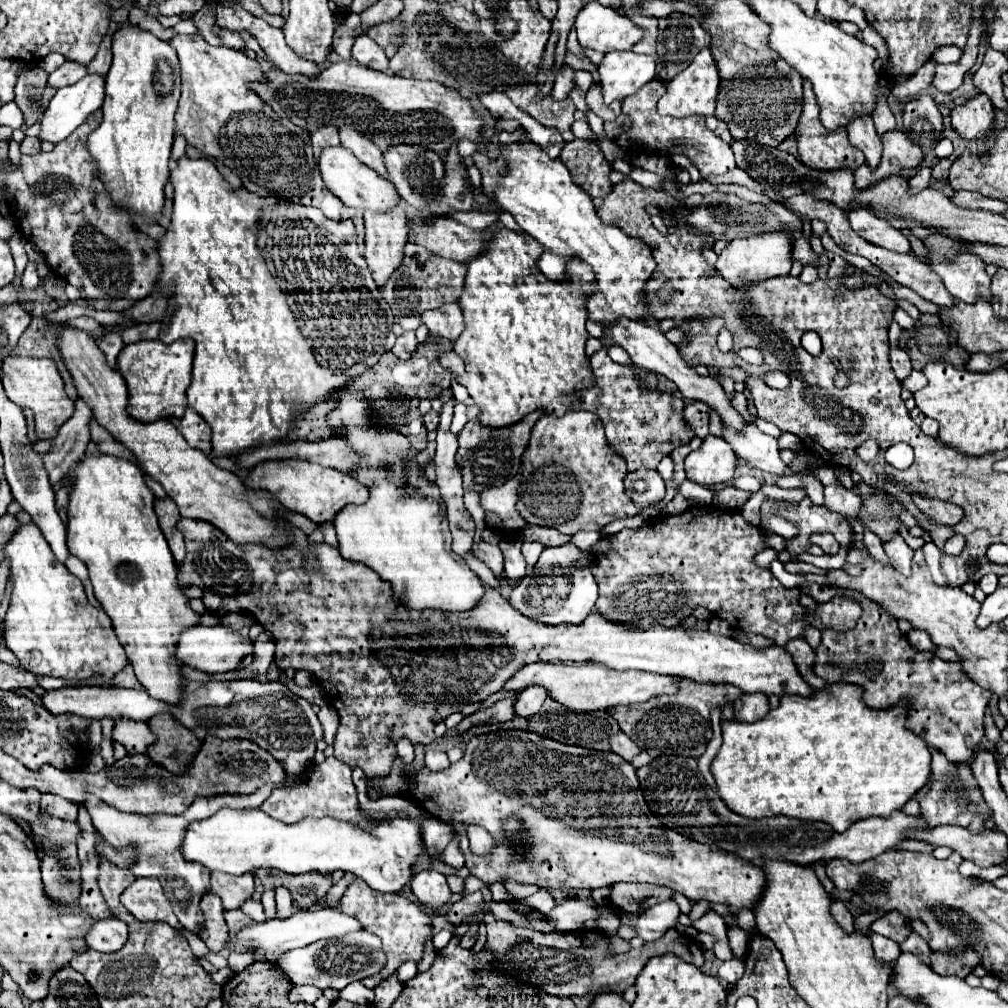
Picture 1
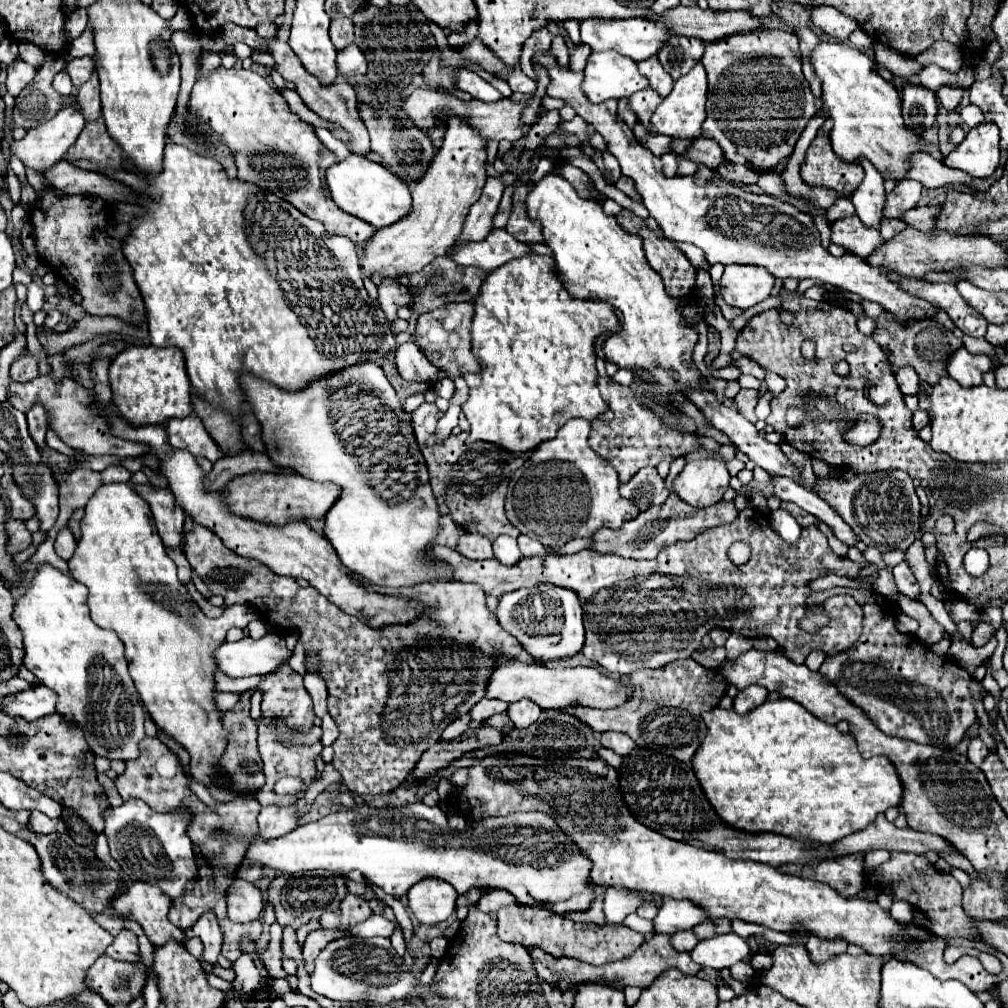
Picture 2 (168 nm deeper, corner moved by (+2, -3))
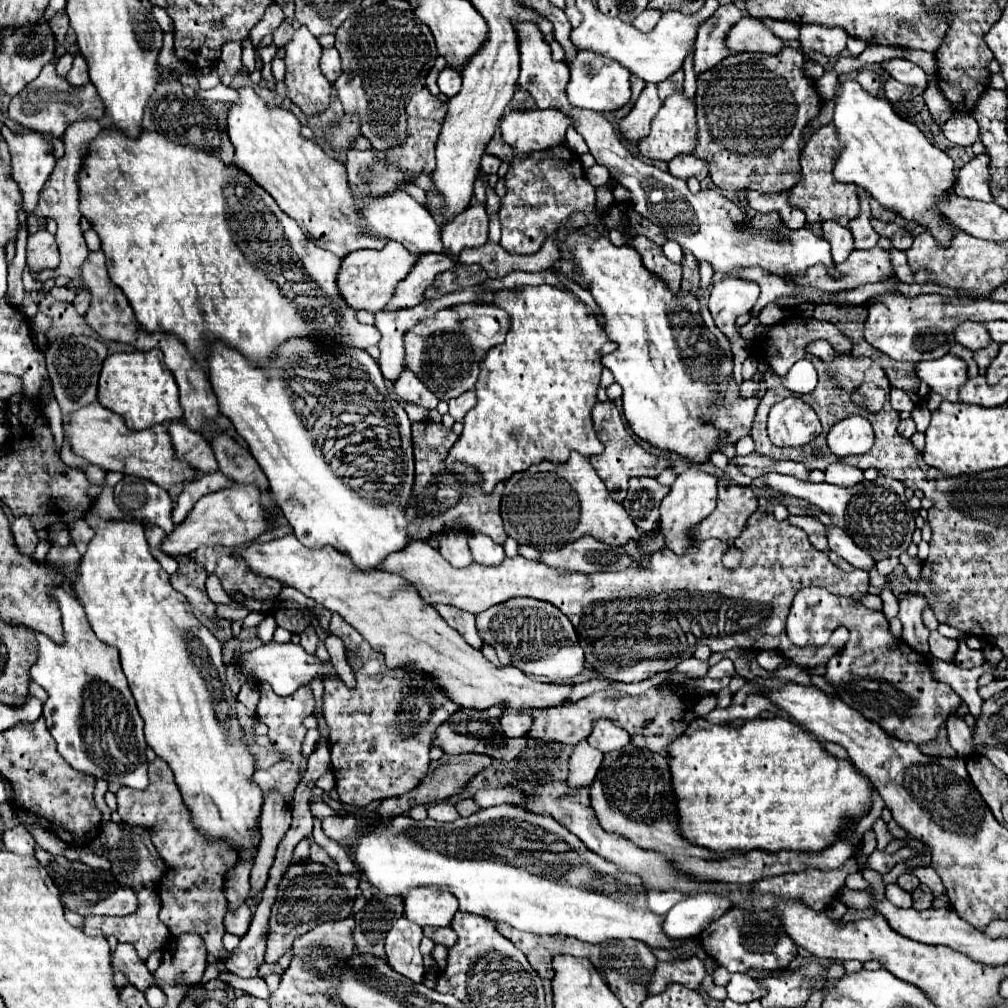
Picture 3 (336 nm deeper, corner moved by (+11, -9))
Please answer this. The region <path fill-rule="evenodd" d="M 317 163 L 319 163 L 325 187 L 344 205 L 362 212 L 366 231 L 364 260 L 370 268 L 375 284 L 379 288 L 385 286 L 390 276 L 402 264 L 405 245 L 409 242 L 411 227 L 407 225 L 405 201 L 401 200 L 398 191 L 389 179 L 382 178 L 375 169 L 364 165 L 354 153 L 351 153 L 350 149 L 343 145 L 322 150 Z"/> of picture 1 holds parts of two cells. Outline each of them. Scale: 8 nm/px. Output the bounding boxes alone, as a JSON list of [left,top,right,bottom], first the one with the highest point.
[[317,145,401,214],[362,200,411,288]]

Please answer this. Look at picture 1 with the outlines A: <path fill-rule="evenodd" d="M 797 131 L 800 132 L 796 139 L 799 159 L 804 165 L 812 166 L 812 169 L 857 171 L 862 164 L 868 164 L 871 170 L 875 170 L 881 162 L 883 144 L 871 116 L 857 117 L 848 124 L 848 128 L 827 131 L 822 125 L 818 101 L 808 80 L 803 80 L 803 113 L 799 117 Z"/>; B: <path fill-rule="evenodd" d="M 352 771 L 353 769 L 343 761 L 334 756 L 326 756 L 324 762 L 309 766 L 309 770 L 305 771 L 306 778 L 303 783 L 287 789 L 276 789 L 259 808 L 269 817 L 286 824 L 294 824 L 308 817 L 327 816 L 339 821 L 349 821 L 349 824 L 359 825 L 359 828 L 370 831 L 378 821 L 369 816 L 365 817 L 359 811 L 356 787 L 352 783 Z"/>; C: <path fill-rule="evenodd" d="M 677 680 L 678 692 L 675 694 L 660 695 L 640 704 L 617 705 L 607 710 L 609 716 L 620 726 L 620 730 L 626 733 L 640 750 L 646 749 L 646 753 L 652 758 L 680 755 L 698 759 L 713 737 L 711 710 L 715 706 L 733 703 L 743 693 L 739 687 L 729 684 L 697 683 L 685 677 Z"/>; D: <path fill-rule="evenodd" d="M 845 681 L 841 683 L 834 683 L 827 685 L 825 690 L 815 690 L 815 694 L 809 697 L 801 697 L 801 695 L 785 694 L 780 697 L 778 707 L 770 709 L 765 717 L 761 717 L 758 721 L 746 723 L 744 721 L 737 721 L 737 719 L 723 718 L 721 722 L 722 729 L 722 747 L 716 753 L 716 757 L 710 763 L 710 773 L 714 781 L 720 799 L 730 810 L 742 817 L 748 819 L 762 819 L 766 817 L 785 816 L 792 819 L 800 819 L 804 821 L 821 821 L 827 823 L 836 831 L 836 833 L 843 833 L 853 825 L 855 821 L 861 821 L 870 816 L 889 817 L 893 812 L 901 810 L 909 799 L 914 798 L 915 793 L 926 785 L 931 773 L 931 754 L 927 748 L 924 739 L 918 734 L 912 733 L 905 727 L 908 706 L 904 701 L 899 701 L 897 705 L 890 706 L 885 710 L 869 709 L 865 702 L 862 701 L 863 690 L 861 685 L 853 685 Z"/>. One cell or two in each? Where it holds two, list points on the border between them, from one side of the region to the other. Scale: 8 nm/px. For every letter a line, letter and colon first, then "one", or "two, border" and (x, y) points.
A: two, border (847, 128), (847, 138), (864, 155), (865, 163)
B: one
C: one
D: one

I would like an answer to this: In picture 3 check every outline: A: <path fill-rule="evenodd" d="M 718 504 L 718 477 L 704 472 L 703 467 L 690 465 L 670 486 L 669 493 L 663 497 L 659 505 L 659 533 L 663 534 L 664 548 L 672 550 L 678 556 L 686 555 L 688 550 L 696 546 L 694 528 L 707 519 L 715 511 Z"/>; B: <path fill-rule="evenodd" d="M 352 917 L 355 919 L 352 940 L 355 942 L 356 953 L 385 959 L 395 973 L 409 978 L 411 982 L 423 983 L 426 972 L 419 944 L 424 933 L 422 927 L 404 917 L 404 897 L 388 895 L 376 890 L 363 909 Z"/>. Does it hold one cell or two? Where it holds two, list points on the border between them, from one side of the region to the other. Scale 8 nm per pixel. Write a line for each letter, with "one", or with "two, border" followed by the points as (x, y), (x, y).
A: one
B: two, border (403, 917), (401, 916), (390, 927), (384, 937), (384, 949), (388, 960)

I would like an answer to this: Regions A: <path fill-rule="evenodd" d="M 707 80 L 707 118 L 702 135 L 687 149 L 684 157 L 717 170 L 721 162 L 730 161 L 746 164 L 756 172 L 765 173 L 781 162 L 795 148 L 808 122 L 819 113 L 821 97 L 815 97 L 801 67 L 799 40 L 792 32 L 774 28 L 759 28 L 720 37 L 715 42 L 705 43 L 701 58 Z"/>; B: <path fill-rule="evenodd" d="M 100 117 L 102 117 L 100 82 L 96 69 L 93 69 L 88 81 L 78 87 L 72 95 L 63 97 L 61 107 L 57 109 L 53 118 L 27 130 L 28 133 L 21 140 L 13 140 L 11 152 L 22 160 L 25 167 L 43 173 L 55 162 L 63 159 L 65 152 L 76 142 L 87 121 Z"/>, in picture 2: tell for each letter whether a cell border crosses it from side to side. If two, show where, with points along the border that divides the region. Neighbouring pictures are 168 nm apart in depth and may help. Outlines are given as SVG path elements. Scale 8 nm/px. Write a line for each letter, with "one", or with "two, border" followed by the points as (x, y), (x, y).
A: two, border (700, 135), (711, 138), (721, 148), (725, 160)
B: two, border (76, 92), (78, 108), (87, 120)

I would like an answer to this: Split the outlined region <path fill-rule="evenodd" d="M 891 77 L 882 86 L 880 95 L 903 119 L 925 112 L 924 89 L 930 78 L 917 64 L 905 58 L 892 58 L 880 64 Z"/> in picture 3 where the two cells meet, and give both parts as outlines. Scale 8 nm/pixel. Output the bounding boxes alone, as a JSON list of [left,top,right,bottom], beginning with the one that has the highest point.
[[880,58,930,89],[880,77,926,119]]

